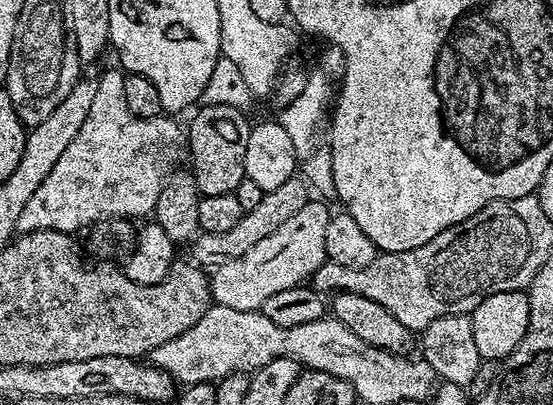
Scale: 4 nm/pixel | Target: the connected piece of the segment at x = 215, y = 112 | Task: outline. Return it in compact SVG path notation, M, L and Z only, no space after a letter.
M230 105L201 106L196 113L192 124L186 127L188 154L192 163L191 178L195 188L201 196L233 194L245 178L247 139L253 124L241 108Z

